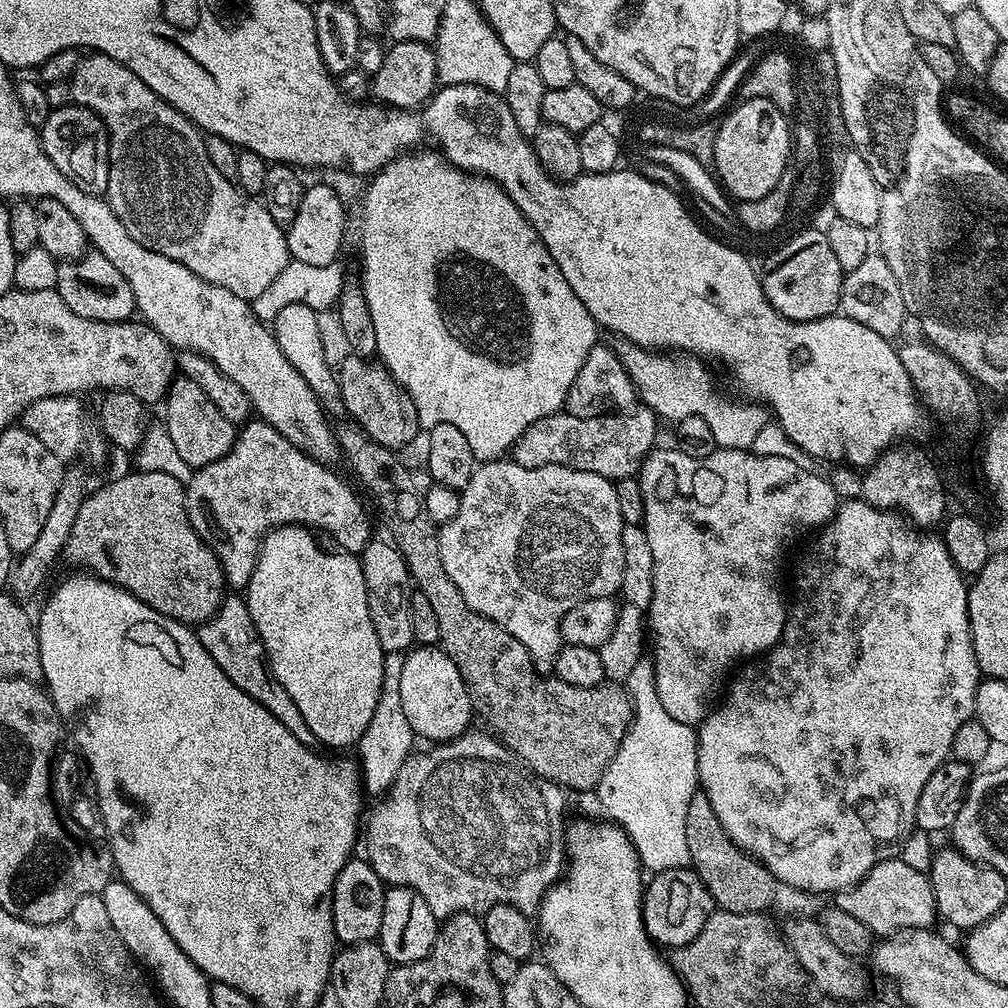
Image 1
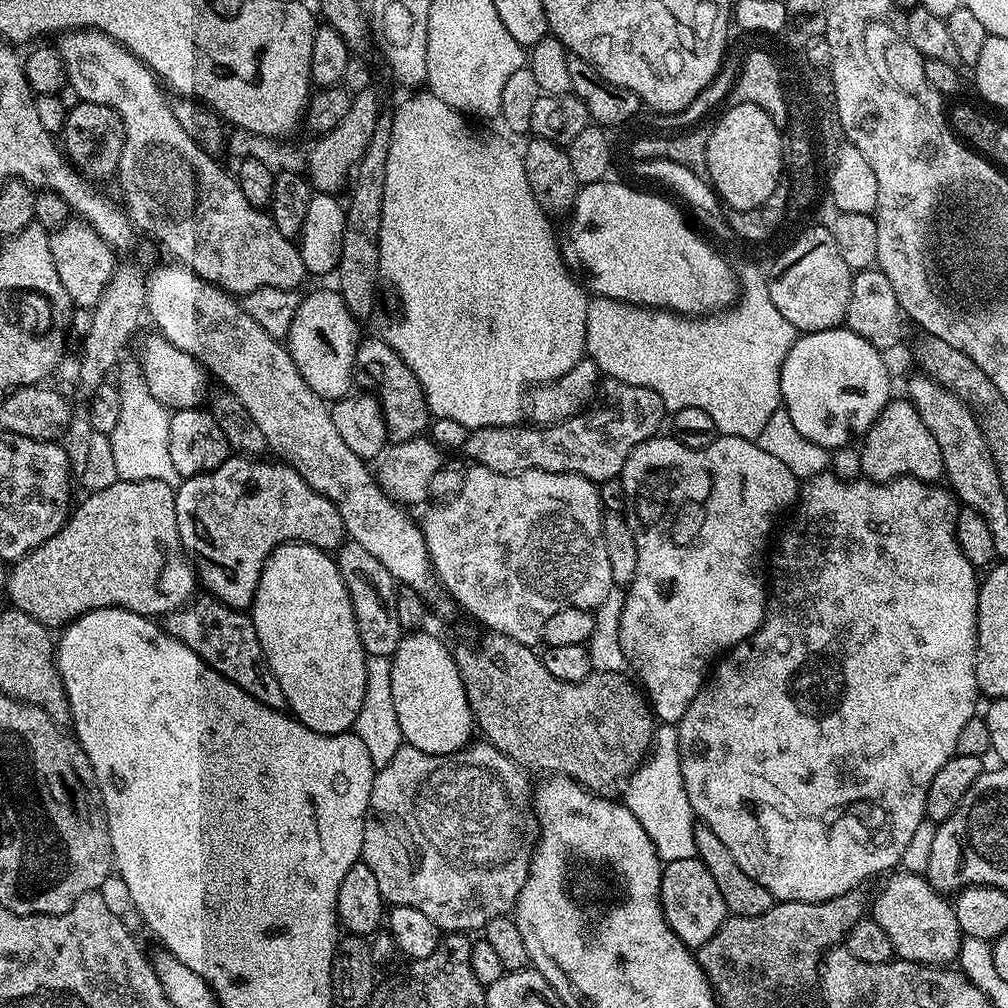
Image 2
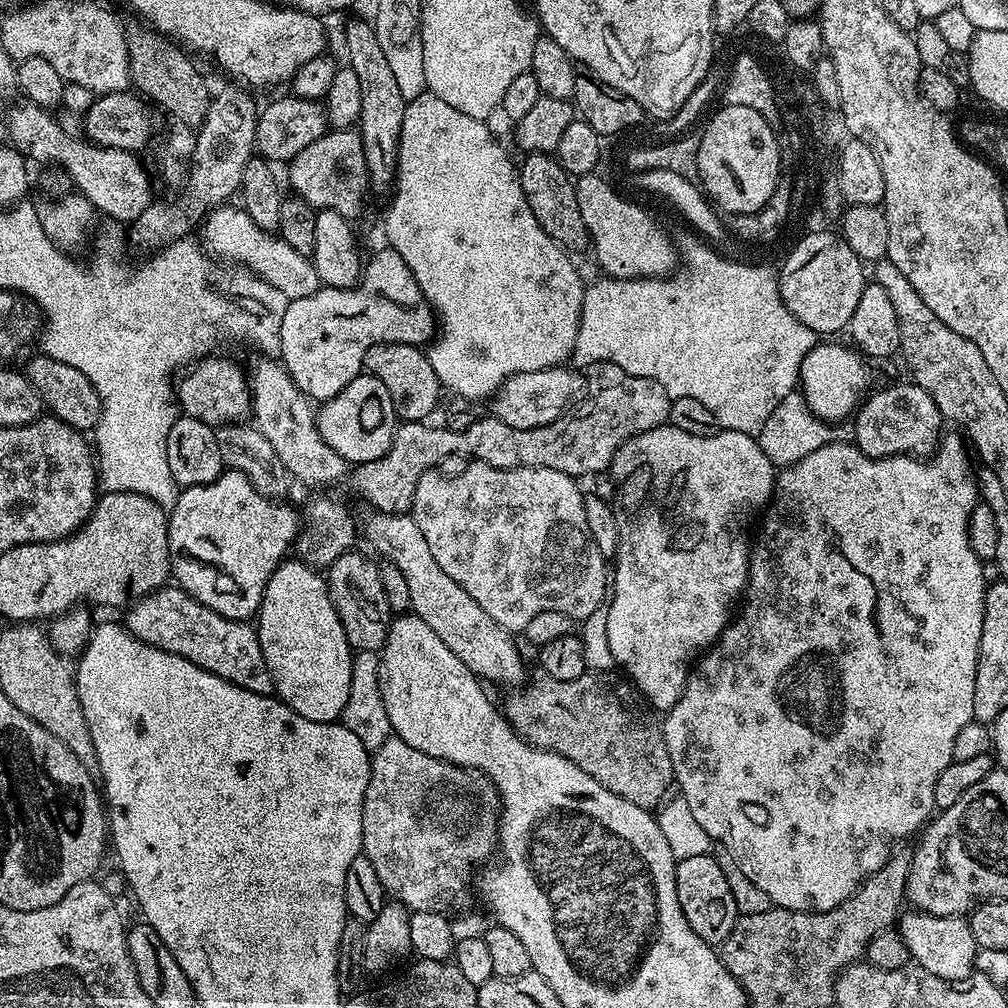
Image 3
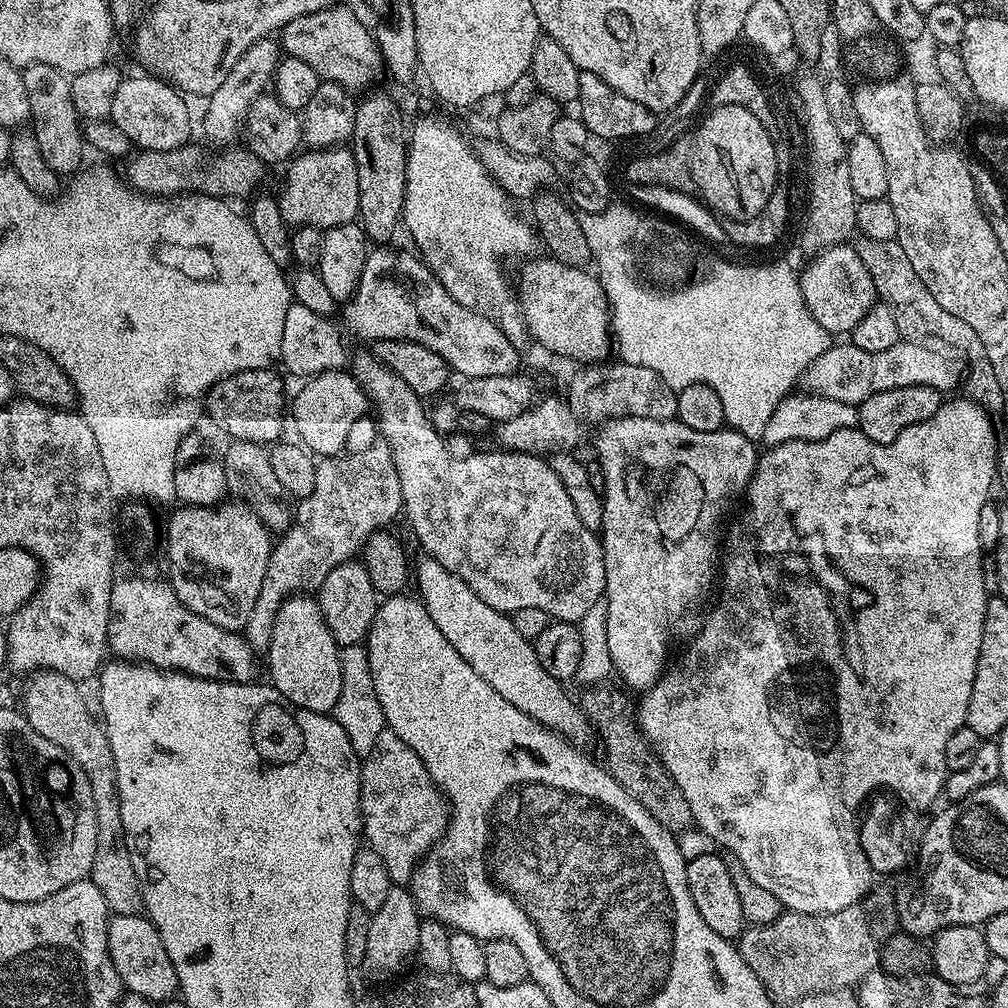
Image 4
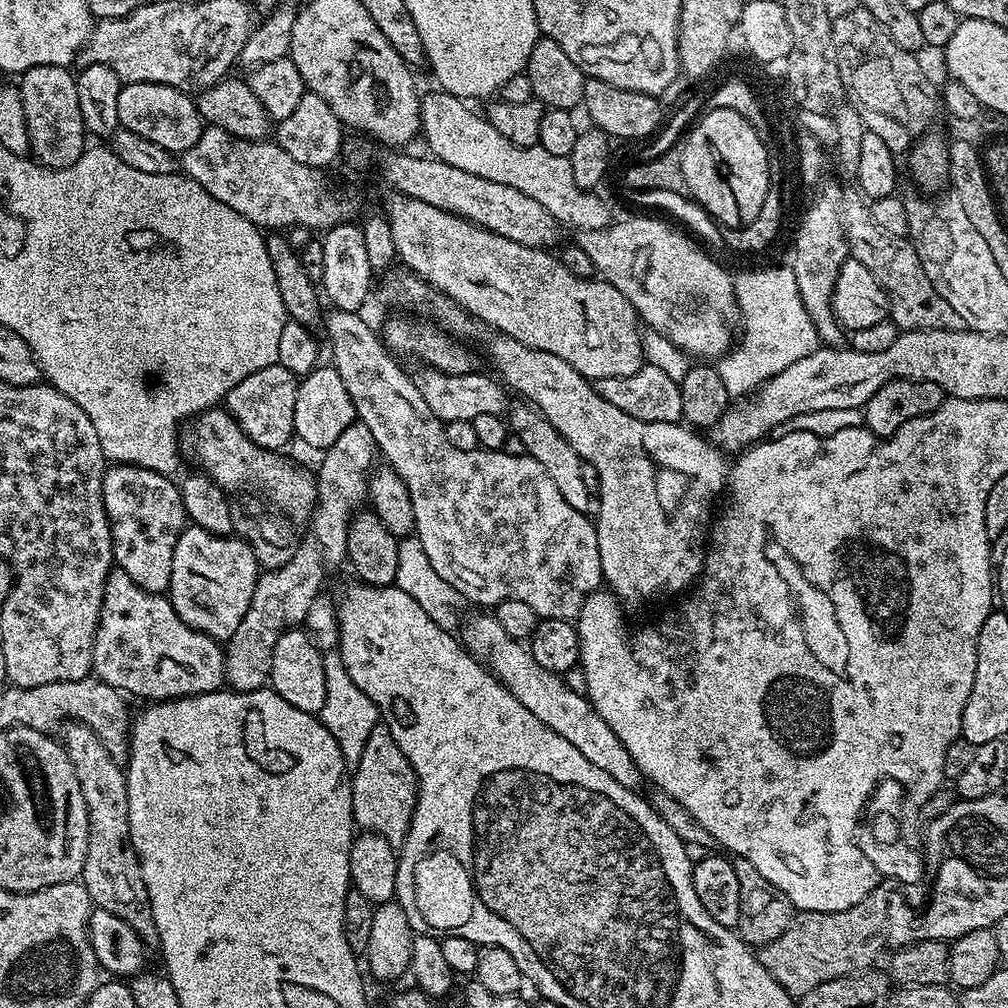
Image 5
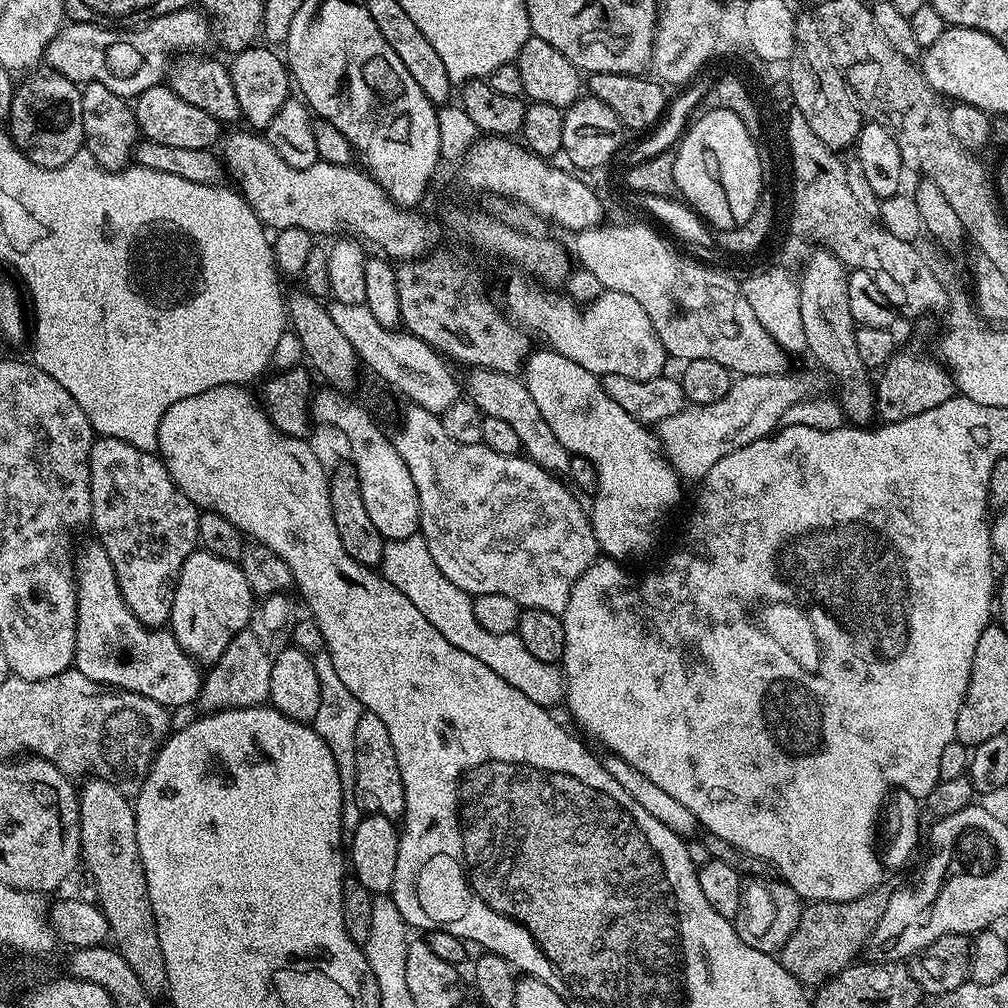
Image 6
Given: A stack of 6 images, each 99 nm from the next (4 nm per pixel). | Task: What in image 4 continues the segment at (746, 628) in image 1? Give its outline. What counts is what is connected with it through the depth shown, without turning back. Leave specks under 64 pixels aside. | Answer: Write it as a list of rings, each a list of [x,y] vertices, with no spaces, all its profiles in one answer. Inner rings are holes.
[[[623,416],[617,420],[607,421],[597,432],[600,433],[596,436],[595,459],[604,467],[604,490],[602,493],[604,513],[602,514],[602,526],[598,533],[598,539],[600,545],[604,547],[604,565],[606,566],[604,595],[609,599],[606,615],[607,645],[615,675],[620,675],[632,688],[647,690],[660,681],[660,676],[670,660],[668,651],[671,650],[672,644],[678,643],[677,645],[679,645],[695,636],[700,630],[702,613],[705,611],[704,599],[707,598],[708,591],[714,588],[714,577],[718,572],[718,549],[722,544],[720,523],[723,522],[724,515],[728,512],[728,503],[731,502],[732,495],[743,497],[748,491],[748,484],[752,480],[758,459],[757,445],[753,441],[747,440],[741,432],[734,432],[727,426],[719,428],[717,432],[699,432],[698,430],[690,430],[690,426],[686,426],[677,419],[655,420],[654,418]]]

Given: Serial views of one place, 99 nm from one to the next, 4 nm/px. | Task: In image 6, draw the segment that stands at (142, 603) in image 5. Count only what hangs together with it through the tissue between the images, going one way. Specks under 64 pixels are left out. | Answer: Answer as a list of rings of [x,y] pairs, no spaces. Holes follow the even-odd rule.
[[[91,542],[74,556],[76,578],[76,659],[75,671],[86,674],[94,682],[110,688],[124,688],[134,694],[142,694],[169,710],[195,705],[200,695],[202,668],[191,656],[187,656],[172,637],[171,631],[164,628],[147,629],[134,618],[130,606],[122,598],[114,566],[106,550],[98,542]]]

